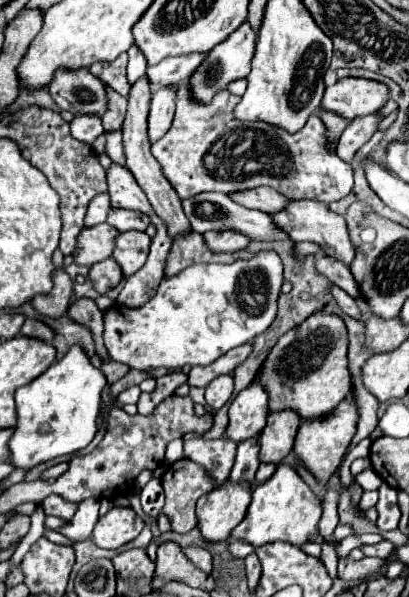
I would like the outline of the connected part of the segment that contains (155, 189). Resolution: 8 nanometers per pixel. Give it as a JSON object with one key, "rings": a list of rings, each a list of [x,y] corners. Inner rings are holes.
{"rings":[[[139,78],[129,92],[129,110],[123,122],[123,146],[125,146],[125,156],[127,156],[127,166],[133,172],[137,184],[141,186],[141,190],[147,194],[149,202],[153,204],[153,210],[161,216],[161,220],[165,220],[169,224],[169,234],[175,238],[179,234],[189,232],[189,222],[185,220],[183,208],[181,208],[181,200],[177,196],[177,192],[173,190],[173,186],[169,184],[169,180],[165,178],[161,166],[157,164],[157,160],[151,154],[151,144],[147,138],[147,112],[149,112],[149,102],[151,102],[151,88],[149,82],[143,78]]]}

